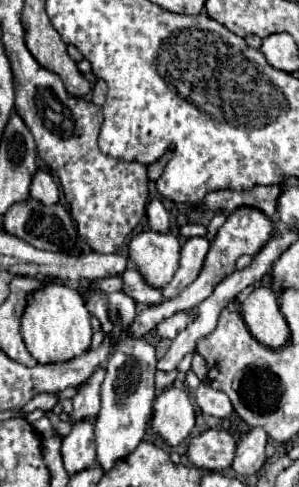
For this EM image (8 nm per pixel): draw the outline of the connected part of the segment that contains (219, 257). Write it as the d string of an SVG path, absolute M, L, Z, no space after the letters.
M241 207L237 209L235 213L231 213L225 221L225 225L217 231L215 239L211 241L211 249L205 257L205 263L203 263L203 269L199 273L199 277L189 285L185 287L175 299L169 299L169 301L163 301L161 305L155 305L155 307L145 307L143 311L137 313L129 333L135 335L135 337L141 337L141 335L147 335L153 331L153 327L157 327L157 323L161 323L163 319L169 319L171 315L179 313L179 311L191 311L195 309L205 297L209 297L215 289L215 285L225 279L227 275L231 275L235 271L235 261L241 257L241 255L255 255L263 245L265 241L273 235L273 229L271 229L271 221L257 209L249 209L249 207Z

